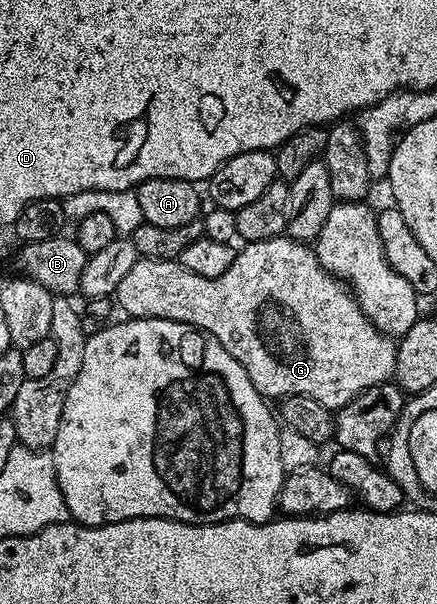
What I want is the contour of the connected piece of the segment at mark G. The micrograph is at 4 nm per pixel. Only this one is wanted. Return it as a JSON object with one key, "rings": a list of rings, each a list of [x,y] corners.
{"rings":[[[283,235],[241,247],[235,252],[232,267],[216,279],[192,275],[177,261],[141,258],[124,275],[113,300],[127,318],[172,319],[209,333],[245,367],[256,391],[267,399],[308,395],[326,409],[337,411],[366,389],[387,384],[393,378],[397,344],[367,319],[353,293],[318,262],[309,244]]]}

